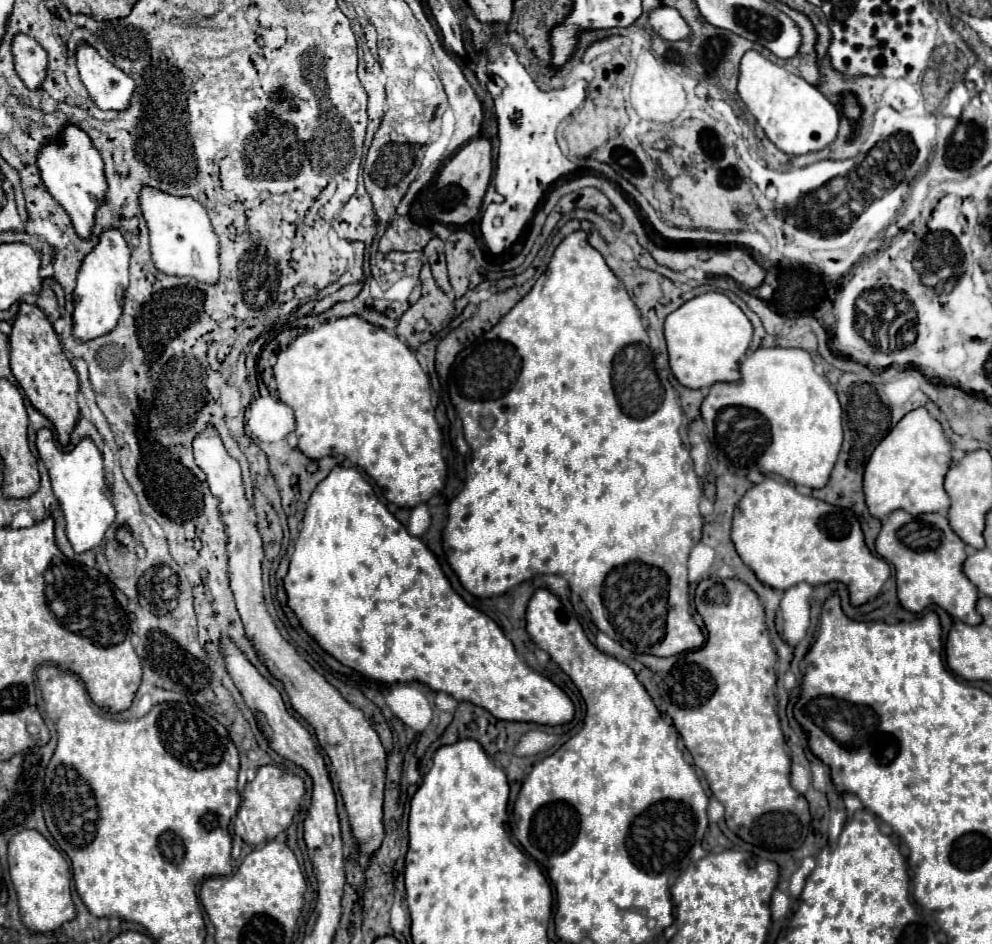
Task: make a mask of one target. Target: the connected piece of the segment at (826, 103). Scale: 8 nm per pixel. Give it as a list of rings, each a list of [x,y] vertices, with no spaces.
[[[749,50],[743,56],[737,90],[767,138],[789,156],[823,150],[837,138],[839,112],[835,104],[807,80],[797,74],[789,74],[783,66],[773,64],[757,50]]]

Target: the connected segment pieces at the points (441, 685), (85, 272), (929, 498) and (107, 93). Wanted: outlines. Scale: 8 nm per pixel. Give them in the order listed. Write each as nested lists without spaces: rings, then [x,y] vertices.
[[[335,466],[313,490],[283,582],[287,604],[297,614],[305,632],[341,664],[367,678],[389,684],[417,680],[437,692],[447,692],[459,702],[473,702],[499,720],[547,726],[573,720],[575,708],[571,698],[519,658],[503,630],[487,614],[471,608],[451,588],[433,552],[421,538],[407,532],[355,468]]]
[[[107,230],[101,234],[101,240],[95,246],[95,250],[85,256],[77,276],[73,312],[75,338],[79,338],[81,342],[89,342],[103,334],[109,334],[121,318],[127,286],[129,286],[129,248],[119,230]]]
[[[917,408],[899,420],[885,440],[875,448],[867,462],[863,490],[869,512],[875,518],[885,518],[895,510],[909,514],[943,512],[951,506],[943,488],[945,474],[951,466],[951,442],[947,440],[941,422],[937,422],[925,408]]]
[[[91,44],[77,46],[77,68],[91,100],[101,110],[125,110],[129,106],[135,82],[117,66],[107,62]]]

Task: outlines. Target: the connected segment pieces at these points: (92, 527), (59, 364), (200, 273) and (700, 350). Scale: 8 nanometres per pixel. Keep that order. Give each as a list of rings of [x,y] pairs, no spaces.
[[[41,428],[37,432],[37,450],[43,464],[49,470],[53,494],[65,514],[67,522],[67,538],[75,552],[87,552],[97,548],[103,542],[107,528],[115,520],[115,506],[111,502],[111,492],[105,486],[105,472],[103,472],[103,458],[97,446],[85,438],[81,440],[71,452],[65,452],[53,440],[53,432]]]
[[[21,302],[19,316],[13,322],[9,344],[11,344],[11,370],[13,370],[15,380],[27,394],[29,402],[53,422],[59,444],[67,446],[69,436],[79,420],[79,406],[77,406],[79,382],[77,382],[77,374],[73,372],[71,362],[65,358],[61,350],[61,342],[51,322],[37,306]]]
[[[149,186],[141,190],[139,202],[149,226],[155,266],[167,276],[189,276],[197,282],[215,284],[219,280],[219,238],[207,210],[193,198],[175,198]]]
[[[707,292],[679,310],[671,312],[665,320],[665,340],[669,350],[669,366],[675,378],[687,388],[709,388],[715,382],[737,382],[739,362],[749,350],[753,326],[743,310],[721,292]]]

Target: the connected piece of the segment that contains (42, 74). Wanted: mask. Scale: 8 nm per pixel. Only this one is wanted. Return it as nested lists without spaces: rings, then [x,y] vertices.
[[[17,34],[13,40],[15,70],[29,90],[41,88],[47,78],[47,52],[29,36]]]

